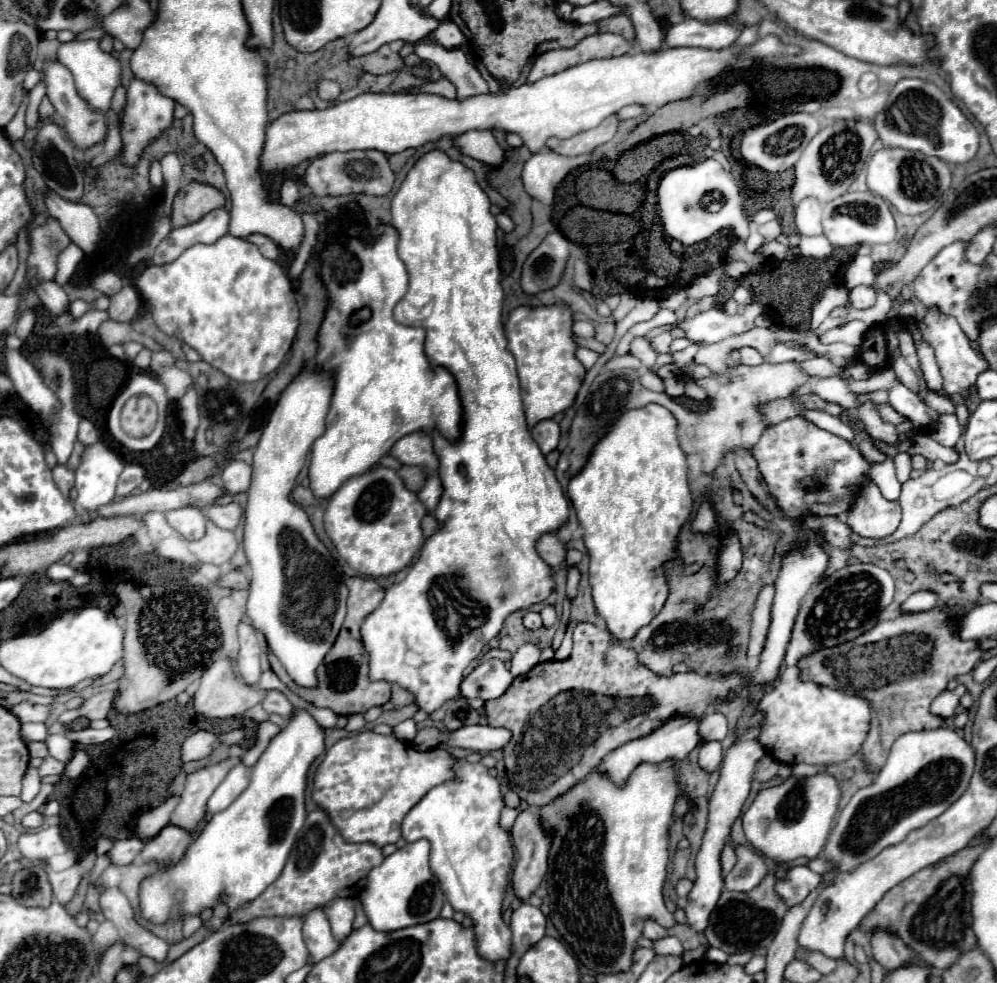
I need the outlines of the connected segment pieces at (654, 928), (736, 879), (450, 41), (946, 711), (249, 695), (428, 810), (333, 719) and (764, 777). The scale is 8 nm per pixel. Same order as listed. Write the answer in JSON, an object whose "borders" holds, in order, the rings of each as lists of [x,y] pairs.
{"borders":[[[[651,919],[645,921],[645,925],[643,925],[643,937],[651,939],[651,941],[657,941],[657,939],[661,939],[665,935],[667,935],[667,929],[663,929],[659,923],[655,923]]],[[[739,847],[737,865],[725,877],[725,889],[727,891],[751,891],[753,887],[761,883],[765,873],[767,873],[767,867],[761,861],[761,857],[745,847]]],[[[441,21],[441,25],[431,33],[431,37],[445,47],[461,47],[469,43],[453,21]]],[[[957,685],[957,689],[949,691],[945,689],[933,703],[931,703],[931,713],[947,719],[947,717],[953,717],[959,709],[959,697],[965,693],[965,685]]],[[[219,659],[203,673],[199,689],[193,695],[193,709],[197,715],[201,715],[205,719],[229,719],[229,717],[243,715],[245,711],[249,711],[251,707],[261,703],[263,695],[265,695],[265,691],[245,685],[235,677],[235,669],[229,659]]],[[[457,761],[455,765],[457,779],[433,787],[403,819],[401,831],[405,841],[417,841],[417,839],[429,839],[431,843],[431,871],[441,881],[441,887],[453,905],[455,911],[463,911],[465,915],[473,917],[475,923],[475,937],[477,937],[477,949],[487,961],[499,961],[507,959],[511,951],[511,931],[503,923],[501,917],[501,901],[503,893],[509,885],[511,877],[511,865],[513,865],[513,843],[511,835],[505,833],[499,827],[499,813],[503,809],[503,795],[499,791],[499,783],[495,777],[487,773],[487,767],[481,763],[467,763]]],[[[309,707],[311,709],[311,715],[315,717],[315,721],[323,727],[323,729],[331,729],[335,727],[337,723],[337,715],[333,711],[327,711],[327,709],[319,709],[319,707]]],[[[765,755],[759,763],[757,763],[757,769],[755,769],[755,779],[757,781],[769,781],[769,779],[773,779],[775,775],[777,775],[777,767],[779,767],[779,763],[777,763],[777,759],[773,759],[771,755]]]]}

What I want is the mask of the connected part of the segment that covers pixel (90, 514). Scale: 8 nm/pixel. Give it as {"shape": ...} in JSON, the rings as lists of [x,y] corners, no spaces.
{"shape":[[[103,443],[91,445],[85,449],[83,453],[83,461],[81,465],[75,469],[75,489],[77,489],[77,499],[75,503],[75,511],[77,511],[77,521],[79,523],[89,523],[97,517],[99,507],[107,505],[113,501],[115,497],[115,485],[119,479],[119,473],[123,471],[123,461]]]}

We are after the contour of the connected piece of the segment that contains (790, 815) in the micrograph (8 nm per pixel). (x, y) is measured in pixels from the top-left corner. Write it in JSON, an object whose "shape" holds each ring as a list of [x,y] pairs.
{"shape":[[[817,773],[807,779],[785,779],[777,787],[763,789],[743,815],[743,831],[749,843],[775,861],[797,857],[815,859],[827,843],[839,805],[839,783],[831,775]]]}

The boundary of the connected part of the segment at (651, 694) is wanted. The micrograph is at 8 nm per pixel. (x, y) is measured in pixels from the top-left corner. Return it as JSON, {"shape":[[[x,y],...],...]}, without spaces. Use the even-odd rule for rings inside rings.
{"shape":[[[577,623],[573,631],[573,653],[565,661],[547,661],[535,665],[529,673],[515,677],[511,687],[493,701],[485,703],[491,727],[507,727],[513,731],[511,743],[503,749],[509,785],[519,799],[529,807],[543,807],[565,795],[593,771],[601,759],[619,745],[639,739],[659,727],[675,713],[691,713],[703,717],[707,707],[717,697],[733,695],[743,685],[743,679],[711,679],[697,673],[677,673],[673,677],[657,677],[641,667],[635,653],[619,643],[613,643],[605,627],[593,623]]]}

